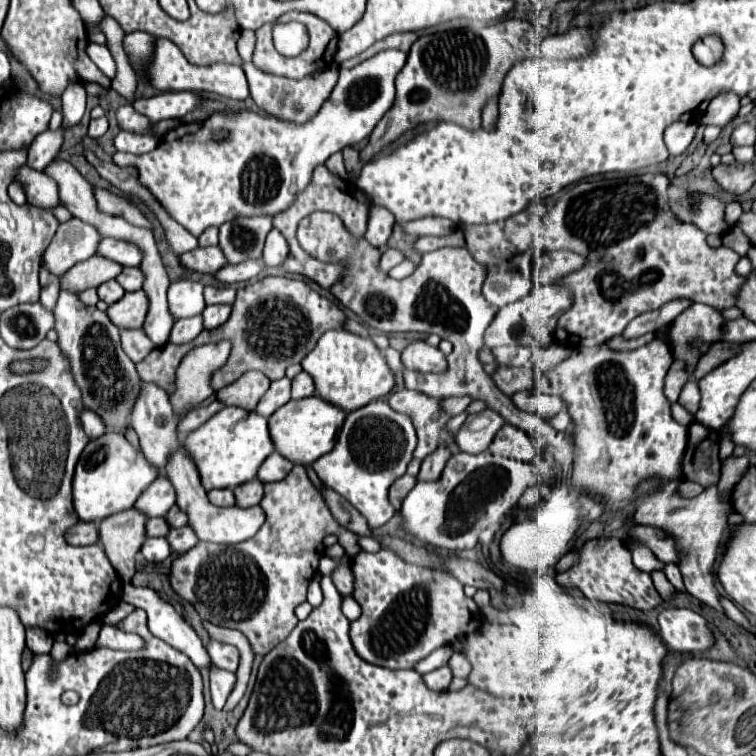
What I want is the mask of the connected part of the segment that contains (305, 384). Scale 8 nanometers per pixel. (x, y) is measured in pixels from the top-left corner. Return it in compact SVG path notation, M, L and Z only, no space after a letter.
M300 372L294 380L292 380L292 398L308 398L314 394L314 380L306 374Z

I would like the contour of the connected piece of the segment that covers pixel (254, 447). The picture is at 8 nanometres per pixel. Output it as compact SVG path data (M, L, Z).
M226 406L220 412L212 416L206 424L202 424L198 430L190 432L184 442L184 450L192 460L196 462L200 482L204 490L214 488L230 488L254 480L260 464L274 452L274 444L268 434L268 420L264 416L258 416L256 412L248 412L236 406Z

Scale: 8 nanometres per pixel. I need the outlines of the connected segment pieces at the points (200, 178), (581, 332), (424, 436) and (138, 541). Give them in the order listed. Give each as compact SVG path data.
M382 50L354 68L340 68L340 76L330 98L304 126L292 126L270 116L260 116L252 110L236 108L216 112L216 116L210 116L202 122L190 122L172 128L148 154L132 156L126 152L116 152L112 160L118 166L136 166L140 184L148 188L162 204L162 208L194 236L200 236L208 226L232 222L236 216L276 216L290 208L296 196L310 184L308 178L318 164L324 164L334 152L340 152L346 146L354 146L370 136L378 120L394 104L394 78L404 64L404 52Z
M642 174L578 182L564 190L554 202L554 206L548 210L548 214L542 220L544 250L566 248L588 258L588 264L582 270L572 272L558 280L558 284L564 284L572 290L574 304L568 312L564 312L564 316L560 316L560 324L556 328L556 342L568 348L608 342L610 338L620 336L630 320L644 312L656 310L674 298L690 298L694 302L710 304L716 310L724 308L722 316L726 320L742 316L742 312L734 306L740 282L744 282L744 276L738 276L734 272L740 256L726 246L710 248L706 242L706 234L700 232L700 228L676 220L668 206L666 196L668 184L670 180L664 174Z
M398 392L390 396L388 404L392 410L410 416L418 434L418 448L414 450L416 458L424 460L430 452L434 452L434 448L444 442L456 450L454 436L444 430L450 418L440 410L440 400L430 400L420 392Z
M130 508L104 518L98 526L100 544L114 570L124 578L124 582L130 582L136 572L136 554L140 552L146 540L144 524L146 516Z

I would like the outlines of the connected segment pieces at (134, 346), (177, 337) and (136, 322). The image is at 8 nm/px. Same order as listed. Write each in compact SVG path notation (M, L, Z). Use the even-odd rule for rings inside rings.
M120 330L120 338L122 338L122 350L134 364L142 362L154 350L152 340L142 330Z
M200 316L184 318L184 320L174 322L174 326L170 330L170 336L168 336L168 342L170 344L186 344L192 338L196 338L200 332L202 332L202 320L200 320Z
M142 290L124 294L116 304L112 304L106 314L118 328L142 328L148 312L148 298Z

